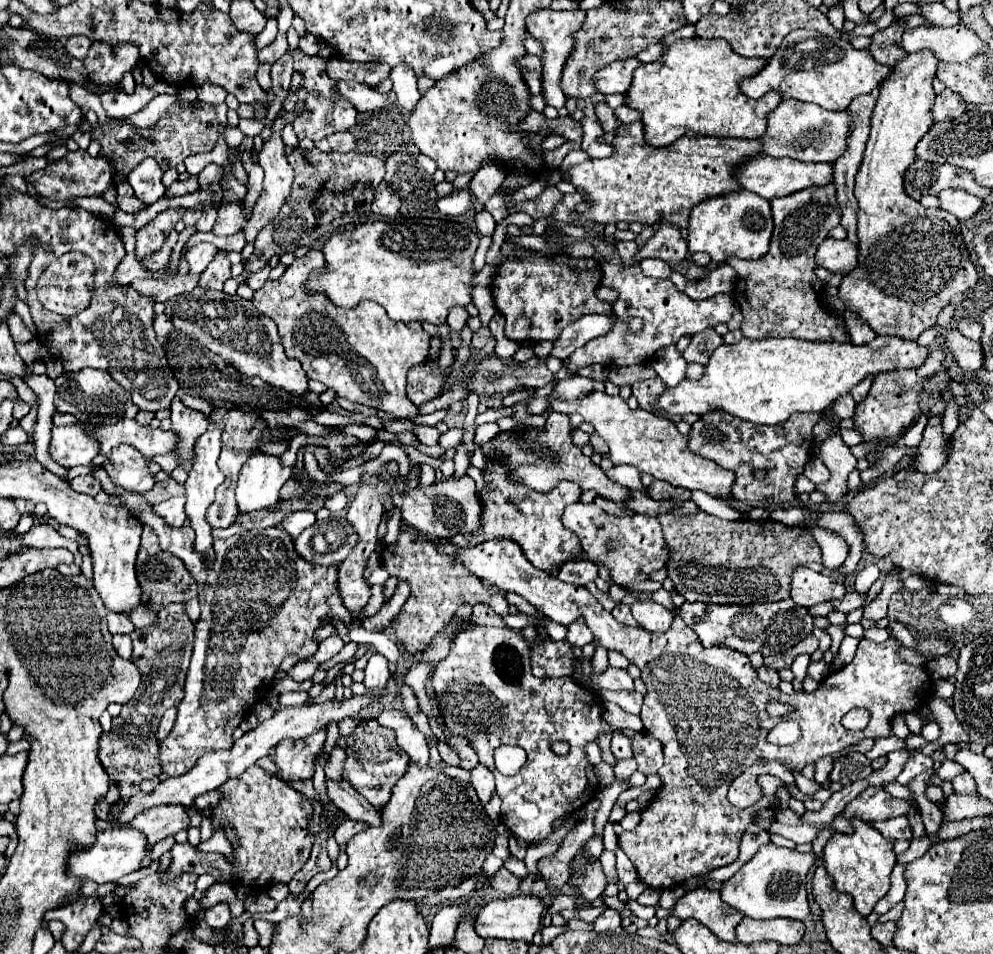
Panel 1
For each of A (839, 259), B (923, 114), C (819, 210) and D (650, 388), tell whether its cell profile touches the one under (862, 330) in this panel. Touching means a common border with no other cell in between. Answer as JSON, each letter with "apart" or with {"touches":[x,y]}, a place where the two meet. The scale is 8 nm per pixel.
{"A":"apart","B":{"touches":[863,320]},"C":{"touches":[846,330]},"D":"apart"}

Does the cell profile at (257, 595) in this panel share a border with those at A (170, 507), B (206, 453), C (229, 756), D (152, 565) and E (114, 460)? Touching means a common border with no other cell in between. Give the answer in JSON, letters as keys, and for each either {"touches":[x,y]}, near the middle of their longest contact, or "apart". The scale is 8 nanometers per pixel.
{"A":{"touches":[164,519]},"B":{"touches":[199,553]},"C":{"touches":[200,758]},"D":{"touches":[175,556]},"E":{"touches":[128,490]}}

